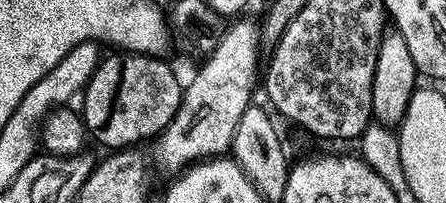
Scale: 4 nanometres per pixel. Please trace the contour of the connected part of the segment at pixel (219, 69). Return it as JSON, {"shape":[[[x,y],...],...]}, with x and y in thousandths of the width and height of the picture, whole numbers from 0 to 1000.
{"shape":[[[531,94],[504,133],[502,182],[489,207],[484,241],[466,261],[457,315],[439,355],[430,399],[419,399],[408,453],[404,537],[395,576],[377,606],[377,626],[359,655],[350,709],[350,788],[383,857],[401,857],[415,828],[469,778],[493,778],[518,734],[525,635],[534,621],[534,581],[552,562],[552,542],[567,507],[565,448],[578,433],[578,360],[587,335],[587,256],[583,241],[583,148],[572,113]]]}

